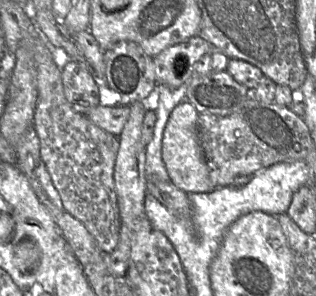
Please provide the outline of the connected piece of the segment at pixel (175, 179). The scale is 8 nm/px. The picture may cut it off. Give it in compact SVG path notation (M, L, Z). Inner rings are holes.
M188 100L180 102L171 112L162 141L162 157L171 182L180 190L189 193L206 193L214 189L209 170L199 142L199 112Z

